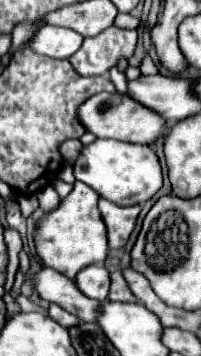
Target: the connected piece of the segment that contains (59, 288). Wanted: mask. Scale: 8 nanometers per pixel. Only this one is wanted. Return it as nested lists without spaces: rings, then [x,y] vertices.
[[[43,266],[33,274],[31,286],[39,294],[39,298],[59,304],[63,310],[75,314],[81,322],[95,320],[95,308],[99,306],[99,302],[83,296],[79,288],[75,288],[75,282],[67,276]]]

